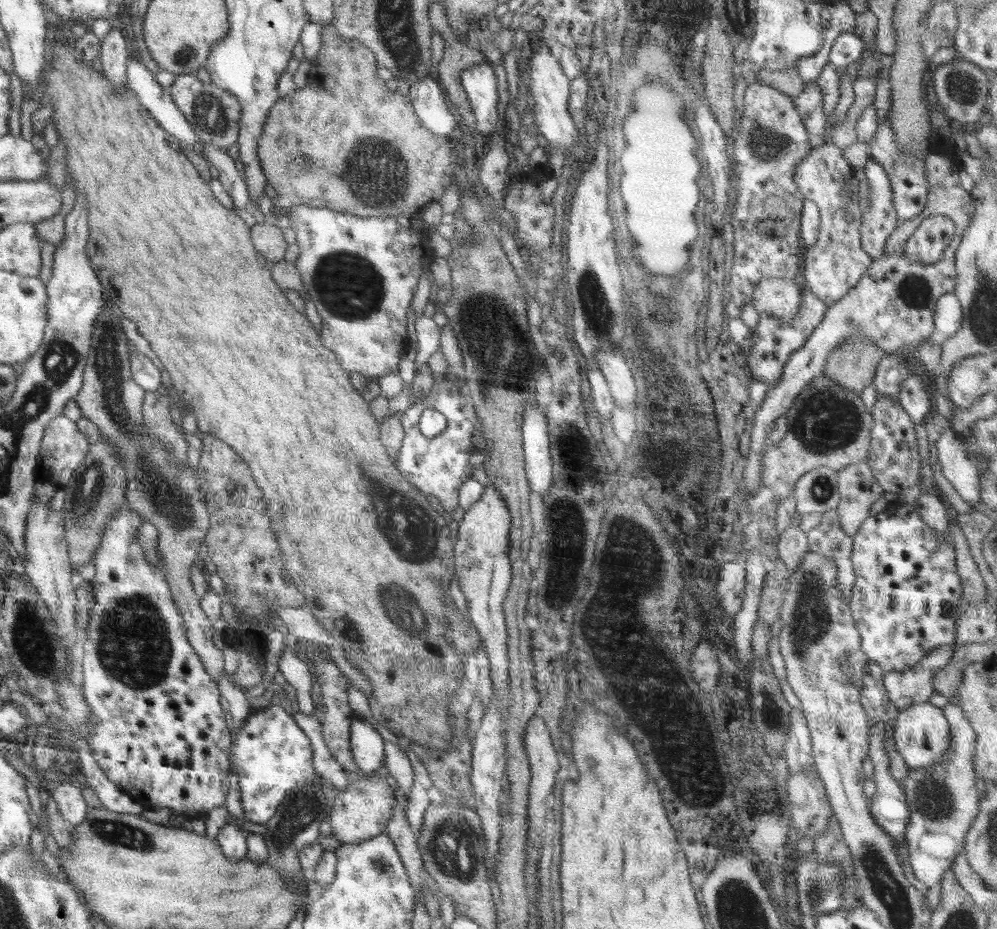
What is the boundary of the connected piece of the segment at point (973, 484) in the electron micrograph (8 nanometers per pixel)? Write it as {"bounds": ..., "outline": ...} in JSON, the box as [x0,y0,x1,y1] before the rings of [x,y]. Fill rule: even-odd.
{"bounds":[936,424,981,504],"outline":[[[948,424],[948,429],[936,443],[938,460],[946,480],[968,504],[980,501],[981,473],[971,453],[966,453],[958,434]]]}

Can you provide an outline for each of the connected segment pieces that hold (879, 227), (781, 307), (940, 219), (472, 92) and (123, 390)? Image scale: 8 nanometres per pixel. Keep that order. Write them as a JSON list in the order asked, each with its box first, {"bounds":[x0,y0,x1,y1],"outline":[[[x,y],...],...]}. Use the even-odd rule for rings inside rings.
[{"bounds":[861,163,900,260],"outline":[[[869,163],[864,166],[868,178],[870,206],[861,216],[861,247],[873,260],[883,254],[885,242],[900,223],[893,205],[893,188],[884,167]]]},{"bounds":[751,277,801,324],"outline":[[[772,277],[758,281],[752,293],[751,303],[757,310],[756,314],[767,314],[776,317],[784,324],[789,323],[797,313],[801,297],[801,287],[792,279]]]},{"bounds":[904,215,956,265],"outline":[[[944,215],[924,218],[904,244],[904,255],[911,262],[929,265],[940,262],[943,252],[956,238],[955,222]]]},{"bounds":[460,62,498,135],"outline":[[[488,62],[471,66],[461,74],[460,84],[477,120],[475,131],[480,135],[490,135],[498,128],[496,82],[494,67]]]},{"bounds":[75,316,224,680],"outline":[[[100,316],[94,328],[94,342],[91,343],[91,352],[88,353],[86,373],[84,374],[84,384],[79,395],[75,397],[75,402],[80,408],[82,417],[86,418],[100,430],[101,437],[119,452],[125,474],[126,488],[124,488],[125,498],[128,505],[142,516],[144,522],[150,522],[158,531],[157,555],[159,556],[156,564],[157,569],[163,574],[164,580],[168,583],[172,600],[179,608],[179,613],[183,616],[186,629],[186,639],[200,657],[205,671],[216,680],[224,677],[224,655],[213,643],[214,629],[211,622],[204,614],[199,605],[199,597],[194,593],[190,581],[190,572],[194,563],[199,563],[199,547],[205,540],[205,534],[209,529],[209,511],[205,504],[203,493],[198,490],[199,484],[196,482],[195,473],[192,468],[184,467],[180,470],[176,465],[171,465],[169,452],[162,443],[156,442],[144,428],[146,417],[143,415],[143,401],[146,399],[146,392],[130,376],[130,364],[128,362],[128,346],[126,346],[126,336],[124,334],[104,334],[104,332],[122,332],[118,318],[104,318]]]}]

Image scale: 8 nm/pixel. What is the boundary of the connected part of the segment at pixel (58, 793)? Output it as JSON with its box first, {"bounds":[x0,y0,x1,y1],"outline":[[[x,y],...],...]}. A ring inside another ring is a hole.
{"bounds":[50,781,89,827],"outline":[[[68,781],[50,786],[50,798],[56,802],[59,813],[70,827],[80,824],[89,811],[83,791]]]}

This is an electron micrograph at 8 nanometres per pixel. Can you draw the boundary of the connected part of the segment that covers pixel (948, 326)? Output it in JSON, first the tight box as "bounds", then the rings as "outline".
{"bounds":[932,292,962,345],"outline":[[[953,292],[943,294],[936,303],[932,340],[941,345],[947,338],[956,334],[960,330],[962,317],[962,307],[958,297]]]}

